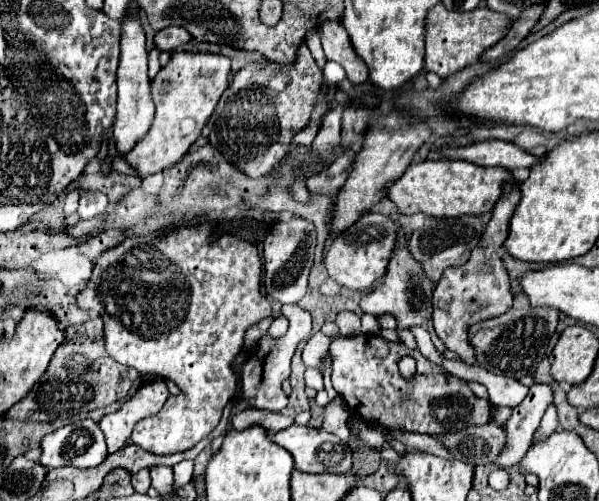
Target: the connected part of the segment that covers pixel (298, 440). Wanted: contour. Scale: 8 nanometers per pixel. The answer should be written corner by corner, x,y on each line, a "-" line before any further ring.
291,425
289,429
283,429
273,435
273,441
287,449
293,459
295,459
295,469
303,473
347,473
351,469
351,447
341,443
339,437
323,431
323,429
313,429
309,425
299,427

